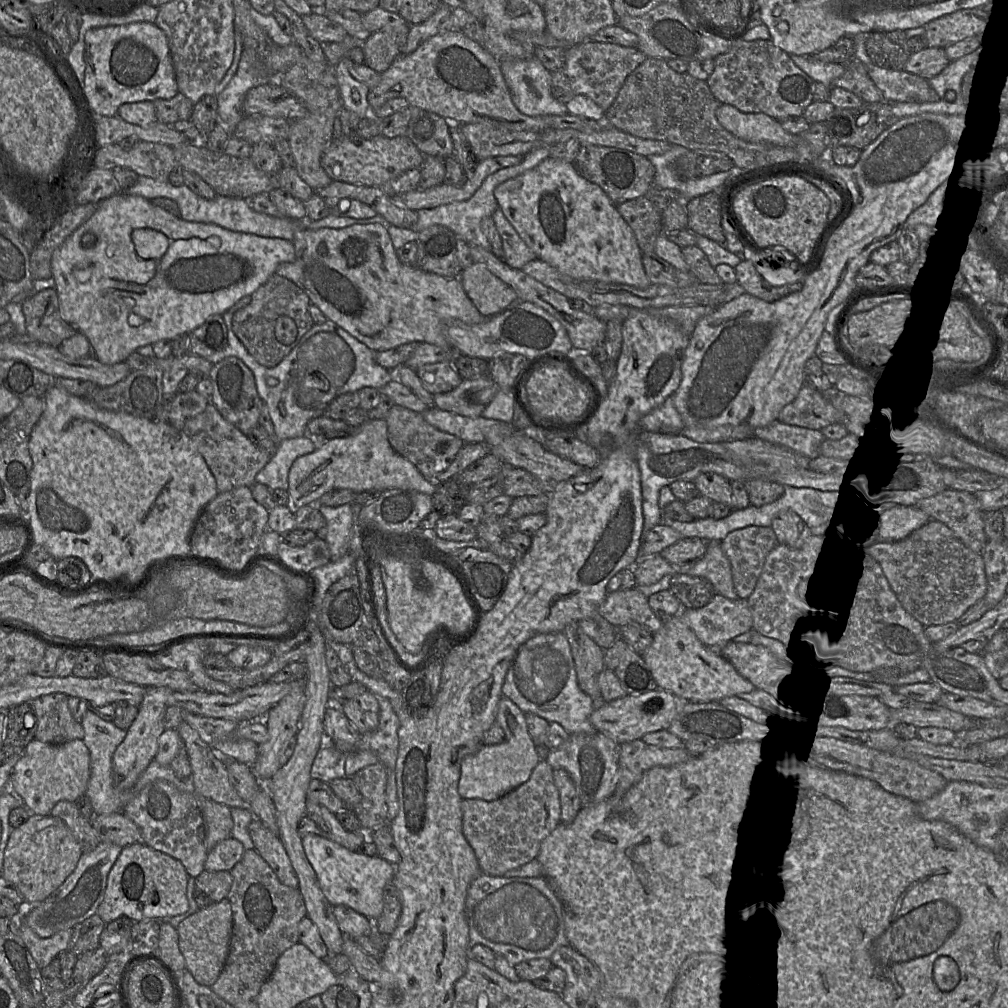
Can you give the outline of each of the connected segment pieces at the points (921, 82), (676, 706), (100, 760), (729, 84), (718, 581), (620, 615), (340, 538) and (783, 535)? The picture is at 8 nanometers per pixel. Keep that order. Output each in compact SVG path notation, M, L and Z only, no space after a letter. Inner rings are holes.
M875 64L866 65L867 73L877 88L882 92L883 98L889 103L914 102L926 103L936 102L939 96L930 86L928 80L905 70L893 70L879 67Z
M658 688L645 694L627 695L602 704L593 710L590 722L597 732L622 745L642 739L648 733L668 729L688 702L688 700L669 691Z
M89 710L84 714L81 722L85 732L83 742L90 753L90 779L85 795L91 802L94 815L122 813L124 807L135 798L147 784L156 780L166 780L180 792L195 794L191 775L188 779L180 779L175 775L170 766L162 766L155 759L148 765L131 789L119 790L114 784L112 758L117 747L126 738L127 731L119 729L111 722L102 720Z
M743 37L736 38L731 49L718 55L714 63L714 71L706 80L711 92L719 102L730 104L742 112L761 112L783 121L803 115L804 110L814 101L815 81L793 62L789 54L775 46L772 40L746 41Z
M709 541L702 559L693 566L673 565L674 573L703 577L709 580L717 594L729 599L738 599L735 592L731 565L722 551L721 541Z
M636 586L608 593L598 612L616 628L637 623L654 634L663 624L651 609L648 598Z
M319 499L308 504L320 511L326 520L326 526L322 531L316 532L323 538L330 550L330 562L336 562L350 551L352 526L354 525L354 512L351 504L338 507L321 505Z
M782 510L773 519L771 527L778 543L801 548L812 537L813 530L792 510Z

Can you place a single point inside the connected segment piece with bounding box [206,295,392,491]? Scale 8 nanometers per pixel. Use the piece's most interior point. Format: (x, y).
(327, 362)

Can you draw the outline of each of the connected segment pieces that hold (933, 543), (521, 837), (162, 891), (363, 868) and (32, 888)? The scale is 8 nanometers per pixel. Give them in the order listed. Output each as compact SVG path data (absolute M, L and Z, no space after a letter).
M929 519L929 521L920 528L913 530L912 532L903 536L899 536L895 540L889 540L885 542L862 542L862 547L867 563L870 564L877 572L883 585L895 595L903 609L923 626L955 622L956 619L963 615L970 606L974 605L978 600L983 599L986 594L987 579L982 555L975 553L965 547L964 544L954 535L954 533L946 525L939 521Z
M541 760L533 769L528 781L497 800L462 799L463 834L474 850L483 874L503 877L507 871L517 869L537 857L541 842L560 823L561 805L553 772L554 769L549 763Z
M135 843L122 848L107 879L103 899L96 914L105 924L119 917L128 917L134 922L162 920L184 914L189 909L186 896L188 878L182 863L144 843Z
M317 834L302 837L302 846L308 861L316 873L319 886L333 906L345 905L372 921L383 911L385 886L392 882L396 868L380 856L367 856L333 842Z
M33 814L11 831L4 851L2 876L21 892L28 904L38 904L74 871L82 854L80 844L61 819Z

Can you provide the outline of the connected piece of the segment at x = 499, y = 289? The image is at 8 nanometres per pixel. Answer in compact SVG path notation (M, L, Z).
M474 262L471 266L463 269L459 276L463 289L478 311L487 317L497 315L518 300L516 292L497 276L491 273L485 264Z

